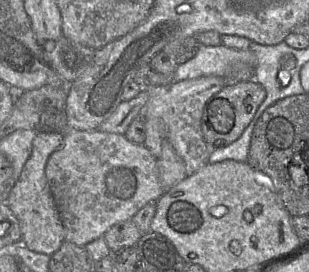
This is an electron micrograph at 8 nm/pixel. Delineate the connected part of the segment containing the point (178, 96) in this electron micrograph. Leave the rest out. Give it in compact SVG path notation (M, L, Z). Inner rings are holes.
M205 76L196 79L173 81L167 85L151 87L148 100L142 110L142 117L157 117L166 127L166 136L175 152L182 158L190 173L203 168L211 149L205 142L201 121L203 110L211 97L227 86L224 76Z

